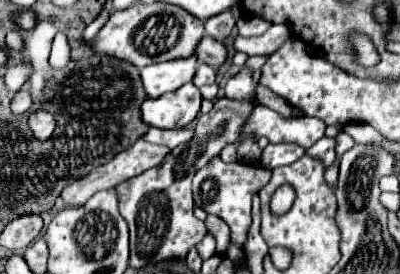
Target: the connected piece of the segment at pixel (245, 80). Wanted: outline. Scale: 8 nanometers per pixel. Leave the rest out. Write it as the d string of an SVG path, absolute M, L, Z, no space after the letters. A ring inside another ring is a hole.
M240 71L238 75L234 75L228 83L226 83L226 95L248 95L248 99L254 105L260 105L260 101L256 99L256 83L252 81L252 73L250 71Z

